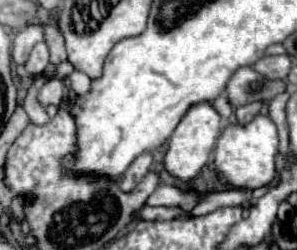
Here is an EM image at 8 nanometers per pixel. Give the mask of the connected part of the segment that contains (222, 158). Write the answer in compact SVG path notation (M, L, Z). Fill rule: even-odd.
M257 115L249 125L227 125L215 145L215 165L223 183L239 189L257 189L269 185L275 171L275 157L279 153L279 133L269 115Z

